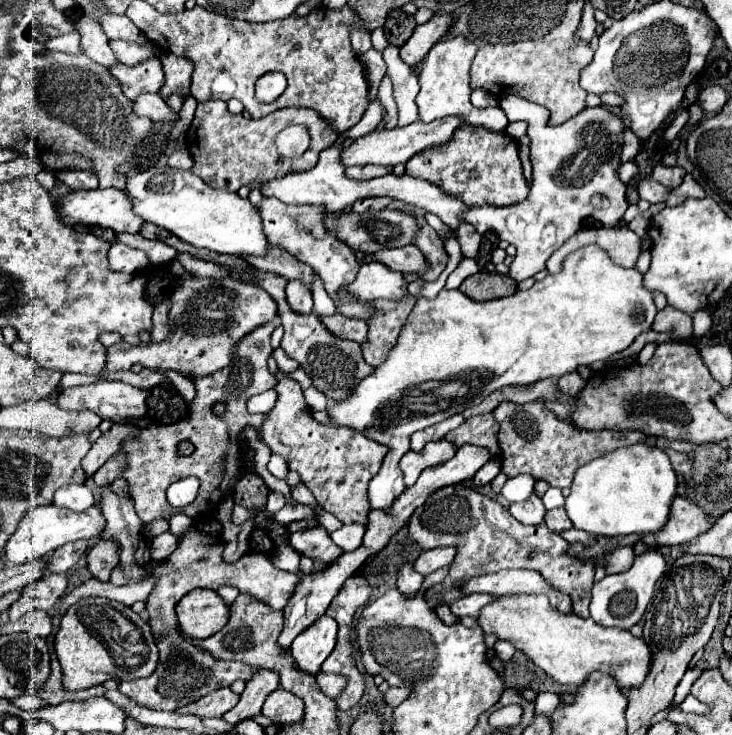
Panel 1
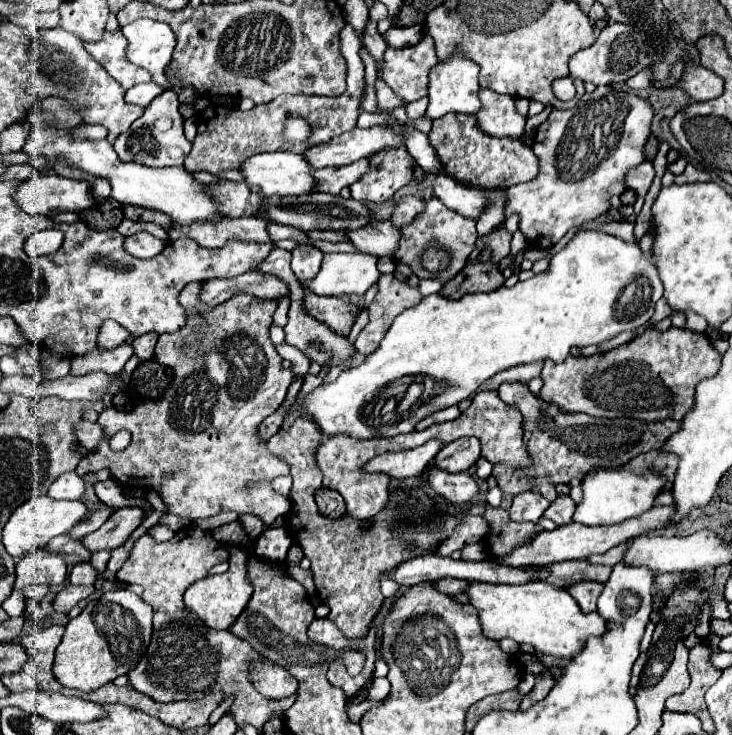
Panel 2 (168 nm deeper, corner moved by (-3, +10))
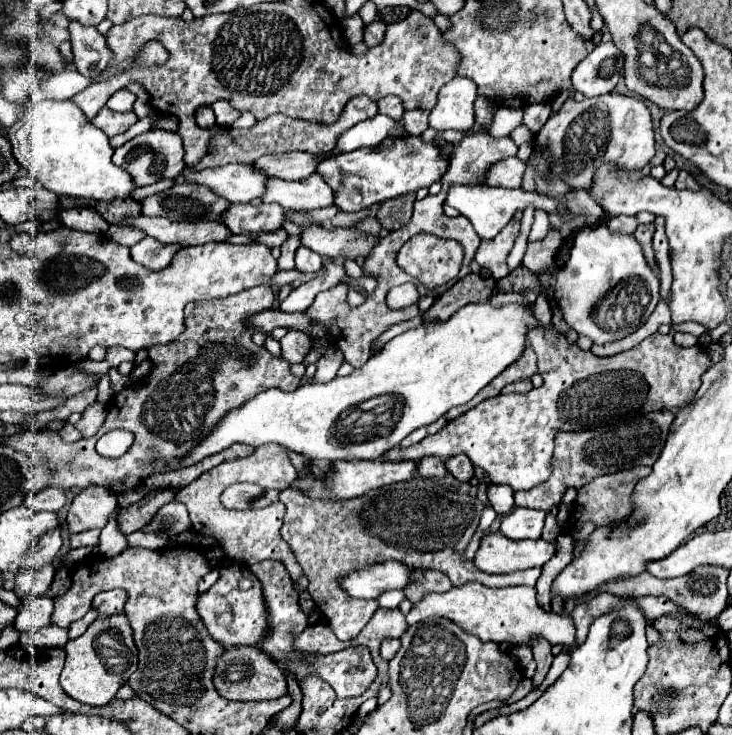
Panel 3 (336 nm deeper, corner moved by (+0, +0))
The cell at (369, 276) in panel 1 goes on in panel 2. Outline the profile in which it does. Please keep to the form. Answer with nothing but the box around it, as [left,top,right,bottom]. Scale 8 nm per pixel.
[301,253,381,297]

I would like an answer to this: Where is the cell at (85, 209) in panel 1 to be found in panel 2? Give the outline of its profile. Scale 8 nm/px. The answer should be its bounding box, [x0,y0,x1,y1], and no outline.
[15,175,99,217]

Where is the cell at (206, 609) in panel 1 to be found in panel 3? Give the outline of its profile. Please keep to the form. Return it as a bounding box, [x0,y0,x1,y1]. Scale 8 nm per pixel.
[196,563,266,647]

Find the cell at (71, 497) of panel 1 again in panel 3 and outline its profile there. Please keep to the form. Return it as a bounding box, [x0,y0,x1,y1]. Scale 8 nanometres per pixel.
[26,487,66,513]

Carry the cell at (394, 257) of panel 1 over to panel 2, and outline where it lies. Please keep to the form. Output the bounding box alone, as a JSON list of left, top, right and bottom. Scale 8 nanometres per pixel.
[345,221,399,257]

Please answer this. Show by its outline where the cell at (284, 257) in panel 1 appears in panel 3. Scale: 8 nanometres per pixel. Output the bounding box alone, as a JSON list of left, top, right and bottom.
[128,215,232,247]

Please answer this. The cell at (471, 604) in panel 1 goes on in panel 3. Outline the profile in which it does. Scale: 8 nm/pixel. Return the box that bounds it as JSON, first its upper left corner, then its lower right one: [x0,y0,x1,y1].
[406,569,452,603]

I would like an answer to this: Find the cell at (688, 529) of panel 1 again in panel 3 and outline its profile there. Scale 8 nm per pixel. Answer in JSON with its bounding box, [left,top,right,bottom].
[474,533,556,573]

